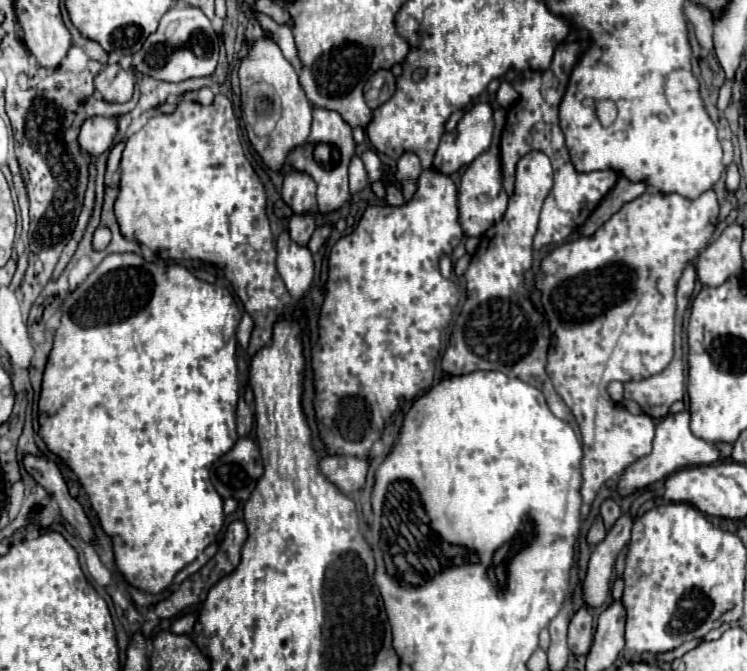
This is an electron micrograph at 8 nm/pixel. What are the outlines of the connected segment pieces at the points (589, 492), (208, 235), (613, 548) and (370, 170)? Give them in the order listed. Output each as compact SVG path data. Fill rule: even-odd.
M646 189L638 199L632 199L630 203L624 203L622 209L618 213L614 213L594 235L590 237L580 237L580 239L574 239L574 241L568 241L556 249L552 249L540 263L540 273L534 277L534 285L536 289L540 291L540 299L542 299L542 307L544 307L544 315L548 319L548 325L550 325L550 331L552 331L552 343L548 347L548 363L546 363L546 373L550 375L552 383L554 383L554 389L556 393L564 399L564 403L572 409L574 417L576 417L576 423L580 427L580 433L582 433L582 447L584 447L584 457L582 457L582 477L584 477L584 483L582 483L582 497L584 497L584 505L582 505L582 519L588 517L588 511L590 511L590 505L594 501L594 495L596 491L612 477L620 475L630 463L646 457L650 451L652 451L652 439L654 439L654 423L652 419L646 414L632 415L628 413L624 407L616 407L616 403L610 399L608 395L608 383L614 381L614 379L641 380L650 377L650 375L656 375L660 371L664 371L668 367L668 363L672 361L674 357L674 311L676 311L676 285L678 285L678 279L684 271L686 265L690 265L700 253L702 249L706 249L712 239L714 239L714 231L716 231L716 225L718 225L718 213L720 213L720 203L718 203L718 197L716 193L710 189L706 193L702 193L700 197L696 199L686 199L686 197L680 197L680 195L660 195L656 189ZM580 401L590 401L586 403L584 407L580 405Z
M220 93L214 101L216 103L204 107L186 99L172 115L152 115L148 123L126 141L120 161L122 175L114 215L126 239L150 247L164 259L202 259L218 265L232 283L236 295L240 289L240 301L254 321L248 347L248 355L254 355L258 349L272 343L274 323L292 311L292 297L276 271L276 249L266 219L266 193L242 153L232 103Z
M622 515L618 523L608 531L606 539L596 545L582 583L582 597L588 607L600 607L608 599L614 575L614 561L620 549L628 543L630 529L632 519L628 515Z
M364 151L360 155L360 159L364 161L364 167L366 167L366 173L368 173L368 181L374 183L382 177L380 173L380 158L379 155L376 155L376 151Z

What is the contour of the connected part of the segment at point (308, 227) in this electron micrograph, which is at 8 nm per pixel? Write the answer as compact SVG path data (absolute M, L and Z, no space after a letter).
M314 213L310 215L292 215L290 223L288 223L288 233L290 239L298 245L306 245L308 239L314 233Z

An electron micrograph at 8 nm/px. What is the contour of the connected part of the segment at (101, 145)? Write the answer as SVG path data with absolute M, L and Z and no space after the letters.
M90 117L84 121L80 135L78 135L78 145L86 155L98 157L100 153L108 151L116 133L116 123L110 117Z

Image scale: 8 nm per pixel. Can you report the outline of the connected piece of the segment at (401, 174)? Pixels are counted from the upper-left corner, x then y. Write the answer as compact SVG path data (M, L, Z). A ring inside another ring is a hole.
M404 153L398 161L396 161L396 171L394 177L402 187L402 195L404 199L412 199L412 195L416 193L416 185L418 185L418 177L422 173L422 165L418 155L414 153Z

